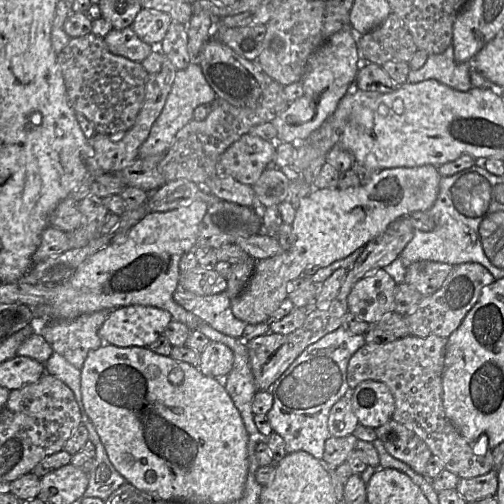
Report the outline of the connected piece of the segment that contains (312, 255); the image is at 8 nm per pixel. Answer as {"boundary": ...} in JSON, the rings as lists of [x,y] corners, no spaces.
{"boundary":[[[423,165],[417,167],[386,168],[373,173],[366,184],[347,189],[314,188],[302,198],[296,208],[295,219],[291,223],[294,242],[287,251],[276,256],[257,261],[254,272],[243,291],[231,301],[233,315],[248,325],[270,322],[271,314],[287,299],[288,284],[302,276],[305,269],[318,266],[324,268],[333,262],[344,259],[364,247],[382,234],[387,227],[414,212],[429,211],[436,203],[440,190],[441,176],[437,167]]]}

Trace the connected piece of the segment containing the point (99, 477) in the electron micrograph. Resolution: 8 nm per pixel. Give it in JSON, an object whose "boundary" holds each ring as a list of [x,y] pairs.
{"boundary":[[[82,408],[82,423],[88,432],[89,440],[95,446],[95,465],[88,473],[89,482],[83,497],[97,497],[106,500],[116,489],[126,482],[125,478],[114,468],[106,450]]]}

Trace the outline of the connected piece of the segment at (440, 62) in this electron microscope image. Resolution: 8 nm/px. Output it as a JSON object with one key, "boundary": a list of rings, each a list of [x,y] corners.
{"boundary":[[[453,45],[440,54],[429,54],[425,64],[419,69],[411,69],[407,82],[417,83],[435,79],[454,90],[468,91],[472,88],[470,62],[457,62]]]}

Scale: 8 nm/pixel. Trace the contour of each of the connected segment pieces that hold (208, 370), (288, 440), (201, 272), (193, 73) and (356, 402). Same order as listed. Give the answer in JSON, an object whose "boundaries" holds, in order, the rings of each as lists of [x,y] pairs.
{"boundaries":[[[[210,342],[200,353],[197,368],[203,375],[224,379],[232,370],[234,355],[223,343]]],[[[340,327],[309,345],[268,389],[273,396],[273,405],[267,417],[273,432],[284,439],[287,453],[304,451],[322,461],[325,442],[331,437],[328,430],[330,410],[350,391],[347,382],[348,362],[352,355],[365,344],[364,335],[353,334]]],[[[197,265],[181,275],[180,285],[198,295],[213,295],[226,290],[227,280],[214,268]]],[[[190,63],[187,68],[177,71],[165,105],[152,125],[149,136],[139,148],[139,157],[165,154],[174,142],[179,130],[194,119],[196,107],[204,103],[213,102],[216,98],[216,93],[207,83],[199,64]]],[[[365,380],[351,392],[351,406],[359,424],[376,429],[392,419],[395,401],[385,383]]]]}

